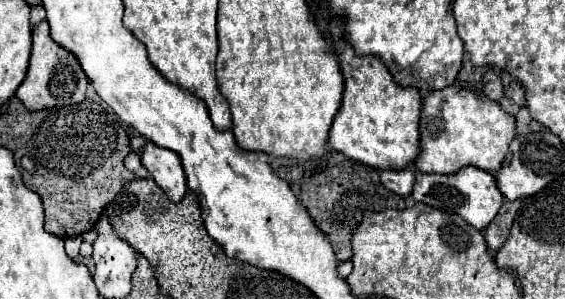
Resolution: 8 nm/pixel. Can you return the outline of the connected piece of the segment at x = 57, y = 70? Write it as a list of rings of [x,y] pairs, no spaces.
[[[42,20],[32,28],[32,54],[30,54],[30,64],[24,82],[18,86],[16,96],[24,102],[28,110],[40,110],[40,108],[54,108],[54,106],[70,106],[78,104],[84,100],[88,88],[88,78],[78,62],[78,58],[56,44],[50,38],[48,32],[48,22]]]

